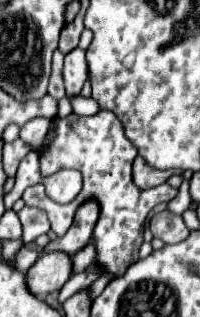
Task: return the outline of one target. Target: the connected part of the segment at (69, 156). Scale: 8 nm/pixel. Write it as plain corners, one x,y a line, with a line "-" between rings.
101,110
95,116
77,116
71,114
67,118
57,120
57,136
51,142
45,156
41,156
41,174
51,176
63,168
75,168
85,178
85,188
77,196
77,200
69,202
67,206
61,206
53,202
45,194
45,186
37,184
29,188
23,194
23,200
27,206
43,208
49,214
51,230
57,236
63,236
69,226
73,224
73,216
81,204
87,200
99,202
99,219
94,229
95,252
97,252
97,264
103,268
103,272
113,274
113,278
119,278
127,272
131,264
139,260
139,248
143,244
143,226
147,222
147,216
153,208
159,204
167,204
177,196
177,188
171,188
169,184
157,186
153,190
139,190
133,184
131,166
137,156
137,148
125,138
125,130
121,120
109,112

